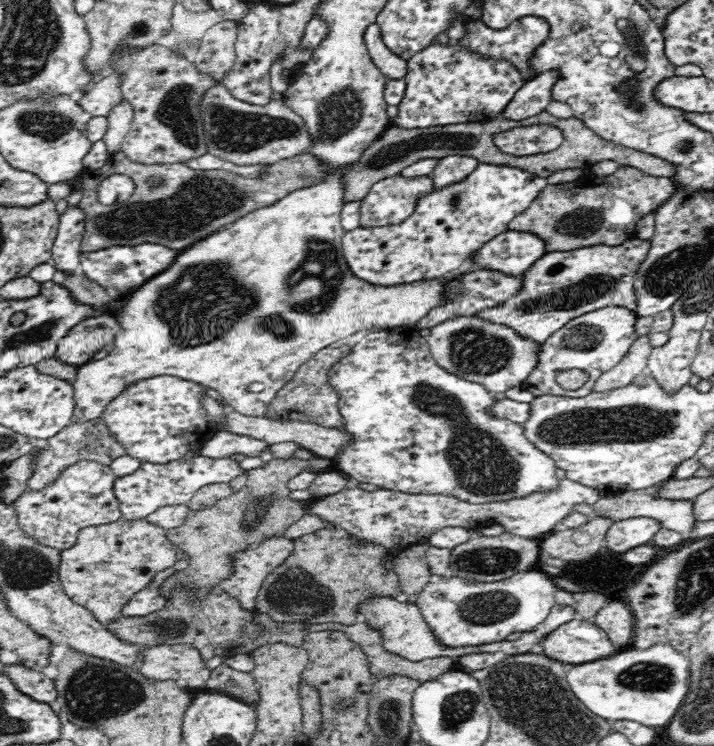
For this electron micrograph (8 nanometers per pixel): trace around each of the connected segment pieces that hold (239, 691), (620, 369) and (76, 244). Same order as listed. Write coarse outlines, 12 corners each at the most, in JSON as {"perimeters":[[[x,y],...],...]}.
{"perimeters":[[[225,662],[204,689],[223,692],[254,706],[260,700],[253,675]],[[638,337],[616,366],[596,379],[593,391],[628,386],[647,368],[652,350]],[[77,206],[60,215],[51,263],[81,277],[85,214]]]}

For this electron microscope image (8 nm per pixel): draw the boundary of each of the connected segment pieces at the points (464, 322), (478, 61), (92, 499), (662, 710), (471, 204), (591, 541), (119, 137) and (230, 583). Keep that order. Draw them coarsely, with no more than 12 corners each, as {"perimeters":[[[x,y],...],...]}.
{"perimeters":[[[482,317],[424,333],[438,366],[489,392],[525,386],[536,342]],[[457,41],[407,61],[392,126],[496,120],[525,83]],[[68,466],[11,503],[42,546],[76,545],[83,528],[122,519],[109,466]],[[664,642],[566,666],[606,721],[666,727],[690,659]],[[479,163],[400,224],[342,238],[362,282],[442,278],[547,184]],[[591,515],[555,531],[540,550],[568,563],[603,550],[612,519]],[[125,99],[107,116],[107,152],[121,149],[134,109]],[[274,536],[232,554],[232,576],[218,586],[254,609],[264,578],[293,540]]]}

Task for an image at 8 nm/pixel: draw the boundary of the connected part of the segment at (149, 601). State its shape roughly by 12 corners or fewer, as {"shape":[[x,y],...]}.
{"shape":[[186,555],[154,577],[152,584],[132,596],[121,616],[148,616],[166,606],[162,581],[187,565]]}

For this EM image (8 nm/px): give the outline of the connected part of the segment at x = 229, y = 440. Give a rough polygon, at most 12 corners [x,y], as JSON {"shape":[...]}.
{"shape":[[214,434],[200,449],[211,459],[260,456],[269,444]]}

